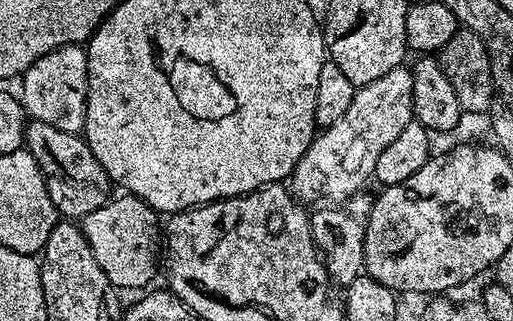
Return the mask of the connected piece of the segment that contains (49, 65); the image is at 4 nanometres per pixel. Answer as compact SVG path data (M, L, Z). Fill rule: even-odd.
M68 43L38 57L24 71L19 83L18 98L31 118L46 121L46 125L54 125L62 133L80 135L83 132L88 96L88 53L83 46Z

